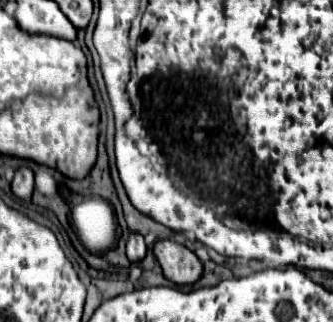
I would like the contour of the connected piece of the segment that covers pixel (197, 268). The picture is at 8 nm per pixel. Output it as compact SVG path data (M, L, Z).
M157 241L153 253L163 269L163 275L171 283L191 285L197 283L203 275L203 263L199 261L199 257L175 241Z

